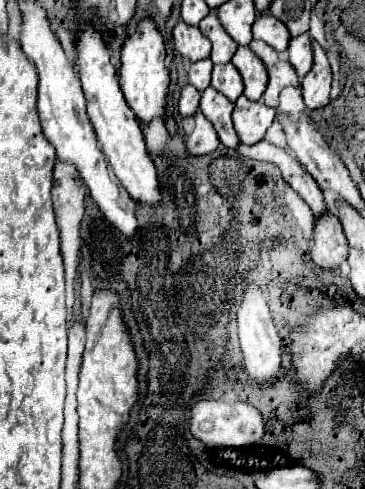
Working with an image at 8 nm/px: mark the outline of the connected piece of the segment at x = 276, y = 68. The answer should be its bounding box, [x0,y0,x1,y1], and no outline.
[249,40,299,108]

